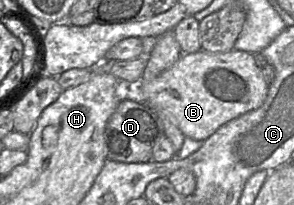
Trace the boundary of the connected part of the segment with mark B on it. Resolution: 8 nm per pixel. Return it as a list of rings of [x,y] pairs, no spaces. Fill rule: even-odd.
[[[232,49],[211,53],[198,50],[181,54],[179,60],[150,82],[140,85],[142,101],[155,110],[168,113],[185,137],[204,141],[219,127],[240,115],[259,108],[268,94],[264,80],[251,53]]]

